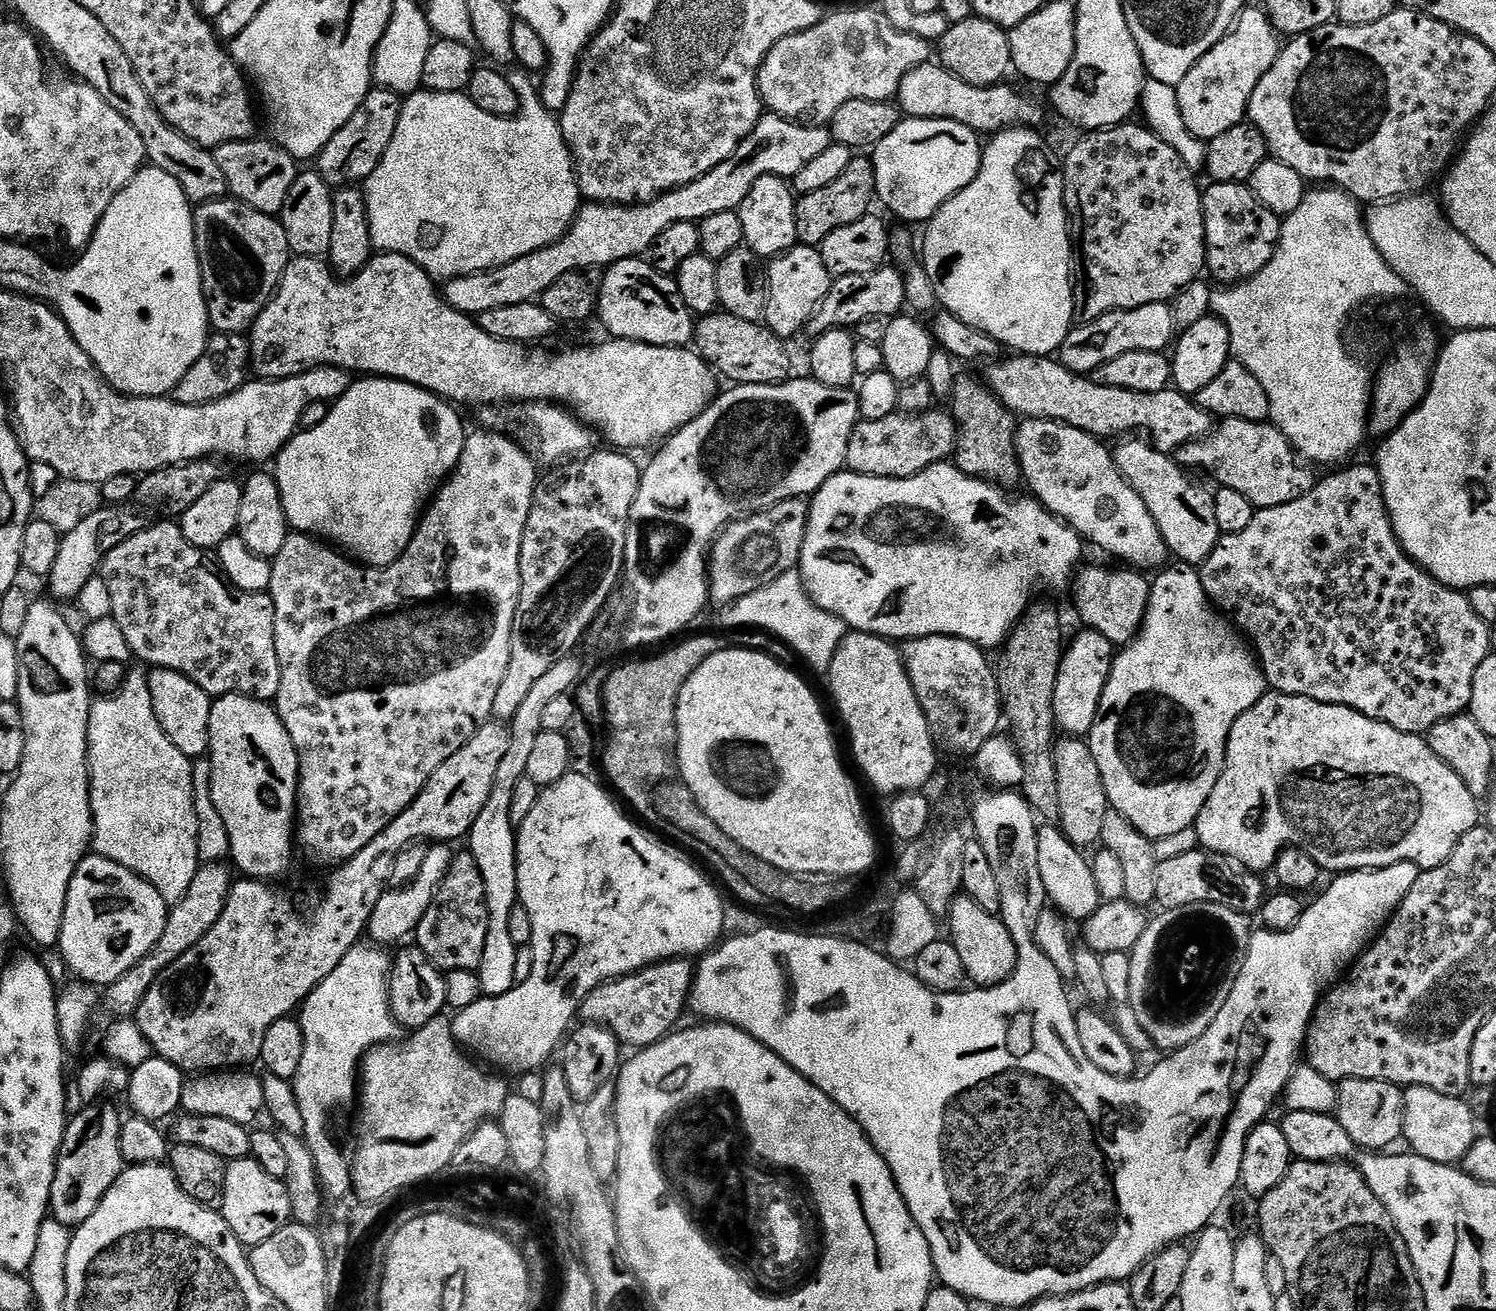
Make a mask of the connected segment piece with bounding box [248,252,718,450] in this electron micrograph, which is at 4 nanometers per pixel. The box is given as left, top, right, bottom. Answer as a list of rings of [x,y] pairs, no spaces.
[[[393,252],[373,255],[372,261],[367,264],[357,276],[341,278],[332,271],[331,267],[323,259],[315,256],[298,256],[289,259],[284,276],[280,280],[280,286],[276,290],[270,303],[262,310],[262,314],[252,324],[248,345],[252,351],[251,371],[262,380],[285,380],[291,376],[297,376],[303,372],[309,372],[315,368],[340,368],[349,374],[363,374],[368,378],[387,378],[389,380],[405,380],[419,388],[424,388],[439,396],[453,405],[480,404],[479,406],[504,406],[507,400],[520,400],[516,402],[551,402],[561,405],[569,410],[574,409],[575,415],[579,416],[589,428],[600,432],[609,440],[611,447],[616,450],[633,450],[632,448],[644,448],[647,444],[659,445],[661,442],[674,435],[682,426],[686,426],[694,418],[698,418],[708,409],[708,405],[716,399],[718,376],[710,367],[707,360],[699,352],[691,347],[671,348],[670,346],[650,346],[633,340],[618,340],[615,338],[605,339],[605,344],[597,348],[576,348],[573,352],[552,352],[547,356],[544,352],[535,352],[532,346],[515,344],[509,340],[499,340],[486,330],[482,330],[479,323],[473,317],[454,310],[443,298],[441,289],[436,288],[437,281],[428,275],[428,271],[422,266],[415,264],[410,258],[399,256]]]

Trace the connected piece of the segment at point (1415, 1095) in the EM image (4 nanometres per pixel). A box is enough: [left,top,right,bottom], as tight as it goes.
[1403,1088,1478,1165]

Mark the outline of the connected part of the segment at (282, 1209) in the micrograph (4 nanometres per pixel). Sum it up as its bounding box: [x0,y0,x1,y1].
[219,1159,292,1249]

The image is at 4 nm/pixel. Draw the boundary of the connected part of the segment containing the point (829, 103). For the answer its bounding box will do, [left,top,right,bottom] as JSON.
[757,8,934,122]

